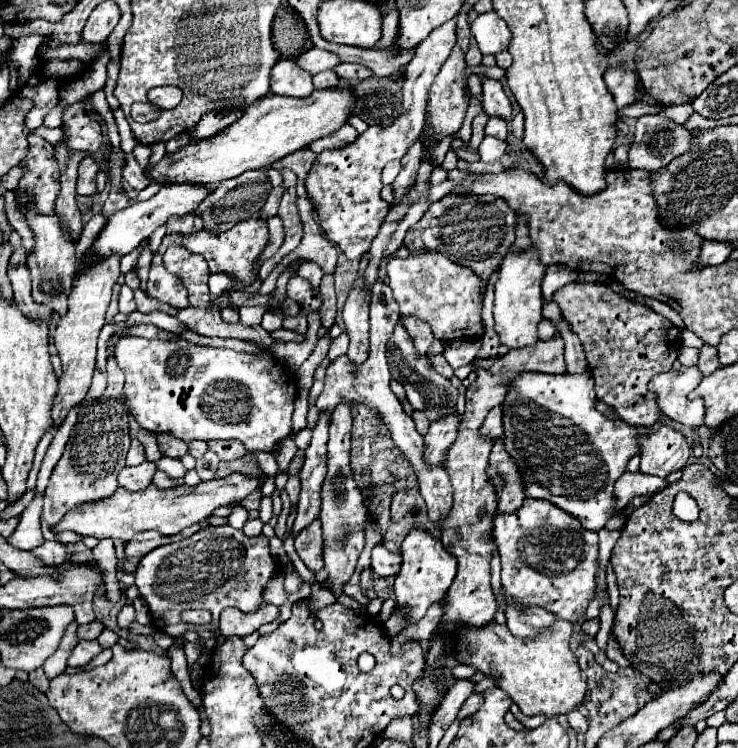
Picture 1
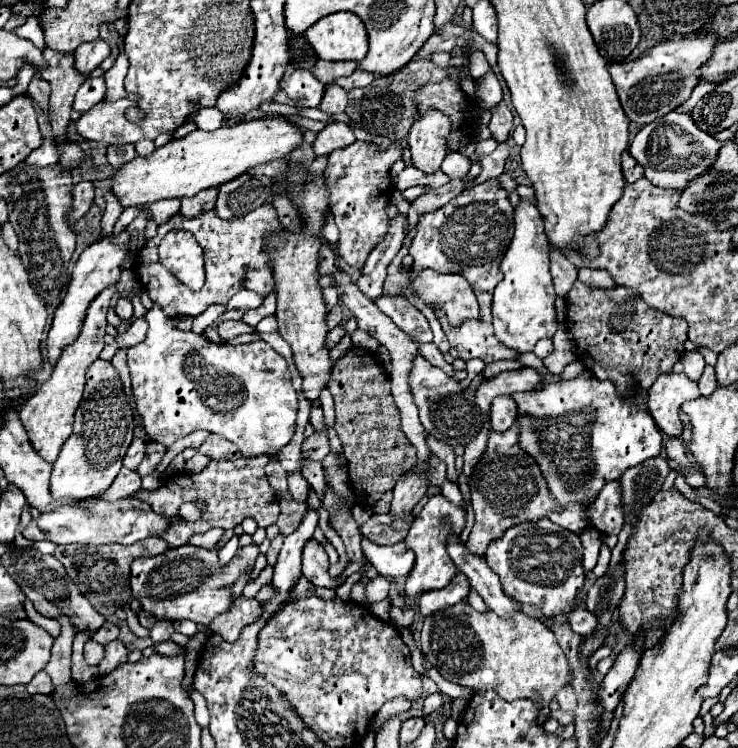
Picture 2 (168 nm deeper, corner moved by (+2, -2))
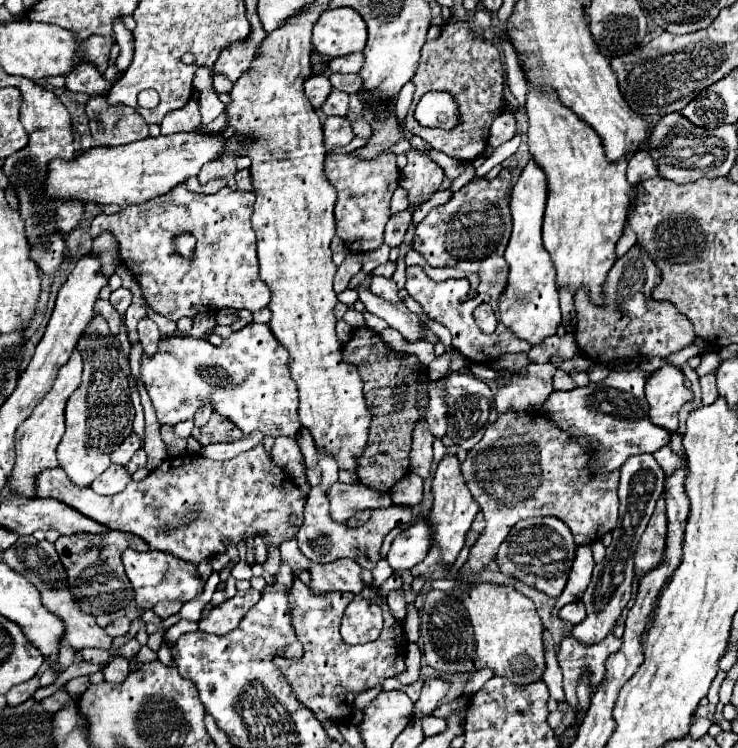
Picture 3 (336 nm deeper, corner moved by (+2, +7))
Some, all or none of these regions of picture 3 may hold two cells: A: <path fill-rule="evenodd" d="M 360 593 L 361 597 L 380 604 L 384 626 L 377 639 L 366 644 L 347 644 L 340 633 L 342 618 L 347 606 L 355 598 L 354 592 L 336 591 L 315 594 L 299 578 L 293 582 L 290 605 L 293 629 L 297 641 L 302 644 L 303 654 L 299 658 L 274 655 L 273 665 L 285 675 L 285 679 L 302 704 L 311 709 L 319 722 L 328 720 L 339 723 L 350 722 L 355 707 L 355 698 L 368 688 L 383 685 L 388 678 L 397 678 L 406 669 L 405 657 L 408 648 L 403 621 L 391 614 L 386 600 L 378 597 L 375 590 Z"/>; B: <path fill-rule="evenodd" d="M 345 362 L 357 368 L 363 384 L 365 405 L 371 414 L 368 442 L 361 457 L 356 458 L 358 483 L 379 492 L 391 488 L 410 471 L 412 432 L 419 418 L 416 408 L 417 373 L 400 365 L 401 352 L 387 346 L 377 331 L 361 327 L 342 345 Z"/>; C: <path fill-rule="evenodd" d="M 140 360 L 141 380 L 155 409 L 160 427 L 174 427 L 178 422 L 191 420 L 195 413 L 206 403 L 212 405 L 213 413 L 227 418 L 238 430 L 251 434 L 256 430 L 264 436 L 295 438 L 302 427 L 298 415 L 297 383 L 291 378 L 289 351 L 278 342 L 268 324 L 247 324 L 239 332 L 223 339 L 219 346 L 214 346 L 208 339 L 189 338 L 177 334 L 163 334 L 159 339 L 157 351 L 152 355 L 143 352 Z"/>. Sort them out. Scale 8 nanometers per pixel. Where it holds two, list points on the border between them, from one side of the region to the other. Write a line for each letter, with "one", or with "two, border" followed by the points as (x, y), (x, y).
A: one
B: one
C: one

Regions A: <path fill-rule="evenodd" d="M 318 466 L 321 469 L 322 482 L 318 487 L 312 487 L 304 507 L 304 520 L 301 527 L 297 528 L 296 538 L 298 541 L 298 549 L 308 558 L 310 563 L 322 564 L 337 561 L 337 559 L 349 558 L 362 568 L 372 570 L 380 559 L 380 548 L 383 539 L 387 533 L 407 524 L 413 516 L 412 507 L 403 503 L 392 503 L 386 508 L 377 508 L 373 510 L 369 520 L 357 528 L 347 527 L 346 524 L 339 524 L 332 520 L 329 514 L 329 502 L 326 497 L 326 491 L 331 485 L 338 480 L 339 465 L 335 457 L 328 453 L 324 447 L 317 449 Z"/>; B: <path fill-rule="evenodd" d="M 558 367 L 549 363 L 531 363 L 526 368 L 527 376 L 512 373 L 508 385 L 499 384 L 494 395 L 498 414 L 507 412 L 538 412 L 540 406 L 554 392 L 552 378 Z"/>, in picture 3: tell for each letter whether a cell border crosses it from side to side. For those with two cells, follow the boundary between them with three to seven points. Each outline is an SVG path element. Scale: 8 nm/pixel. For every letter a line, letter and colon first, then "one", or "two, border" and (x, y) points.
A: one
B: one

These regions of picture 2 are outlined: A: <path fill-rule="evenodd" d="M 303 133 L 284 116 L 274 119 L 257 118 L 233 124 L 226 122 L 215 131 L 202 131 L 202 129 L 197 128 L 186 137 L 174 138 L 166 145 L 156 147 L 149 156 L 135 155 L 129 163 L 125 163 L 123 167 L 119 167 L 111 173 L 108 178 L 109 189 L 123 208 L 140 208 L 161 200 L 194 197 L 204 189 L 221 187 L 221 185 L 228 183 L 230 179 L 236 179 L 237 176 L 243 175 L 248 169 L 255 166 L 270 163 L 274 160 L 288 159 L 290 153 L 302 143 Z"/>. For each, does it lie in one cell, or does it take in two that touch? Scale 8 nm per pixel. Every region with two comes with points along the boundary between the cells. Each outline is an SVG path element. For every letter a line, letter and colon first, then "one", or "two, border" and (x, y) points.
A: one

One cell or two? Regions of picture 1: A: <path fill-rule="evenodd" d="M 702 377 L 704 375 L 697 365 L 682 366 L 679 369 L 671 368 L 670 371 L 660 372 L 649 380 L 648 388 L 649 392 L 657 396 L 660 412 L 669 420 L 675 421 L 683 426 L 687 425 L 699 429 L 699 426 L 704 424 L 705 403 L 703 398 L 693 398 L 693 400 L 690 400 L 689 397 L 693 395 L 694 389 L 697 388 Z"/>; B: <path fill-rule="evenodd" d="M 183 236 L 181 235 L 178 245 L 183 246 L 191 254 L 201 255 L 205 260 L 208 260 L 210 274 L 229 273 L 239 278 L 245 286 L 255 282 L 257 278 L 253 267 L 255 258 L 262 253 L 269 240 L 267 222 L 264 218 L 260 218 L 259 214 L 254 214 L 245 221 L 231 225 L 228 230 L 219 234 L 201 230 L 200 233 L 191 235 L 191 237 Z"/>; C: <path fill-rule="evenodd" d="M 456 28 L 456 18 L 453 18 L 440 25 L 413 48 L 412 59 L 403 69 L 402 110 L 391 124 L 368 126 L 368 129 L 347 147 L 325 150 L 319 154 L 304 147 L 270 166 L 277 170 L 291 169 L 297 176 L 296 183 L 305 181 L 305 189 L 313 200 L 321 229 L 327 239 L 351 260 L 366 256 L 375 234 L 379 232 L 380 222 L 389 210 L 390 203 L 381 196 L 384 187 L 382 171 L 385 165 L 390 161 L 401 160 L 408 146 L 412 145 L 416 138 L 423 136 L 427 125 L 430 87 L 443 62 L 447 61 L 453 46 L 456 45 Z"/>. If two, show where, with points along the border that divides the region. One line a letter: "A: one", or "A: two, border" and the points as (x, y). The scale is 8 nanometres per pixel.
A: one
B: one
C: two, border (317, 154), (306, 174), (305, 180)

